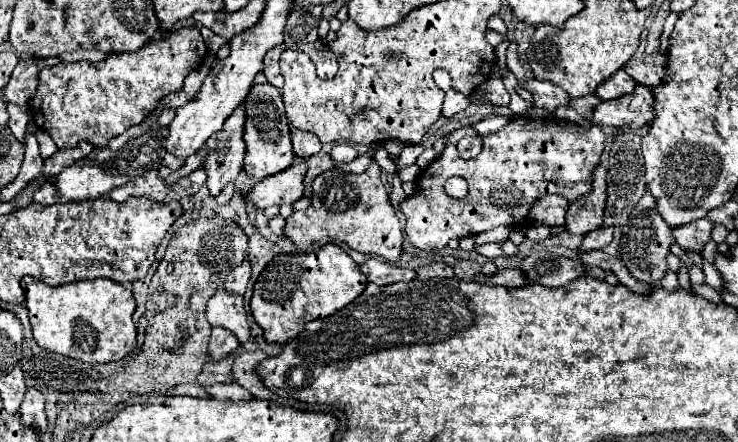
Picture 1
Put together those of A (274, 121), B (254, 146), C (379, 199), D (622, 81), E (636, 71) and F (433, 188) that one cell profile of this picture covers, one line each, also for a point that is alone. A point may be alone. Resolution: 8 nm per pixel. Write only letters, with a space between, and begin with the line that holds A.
A B
C
D
E
F

